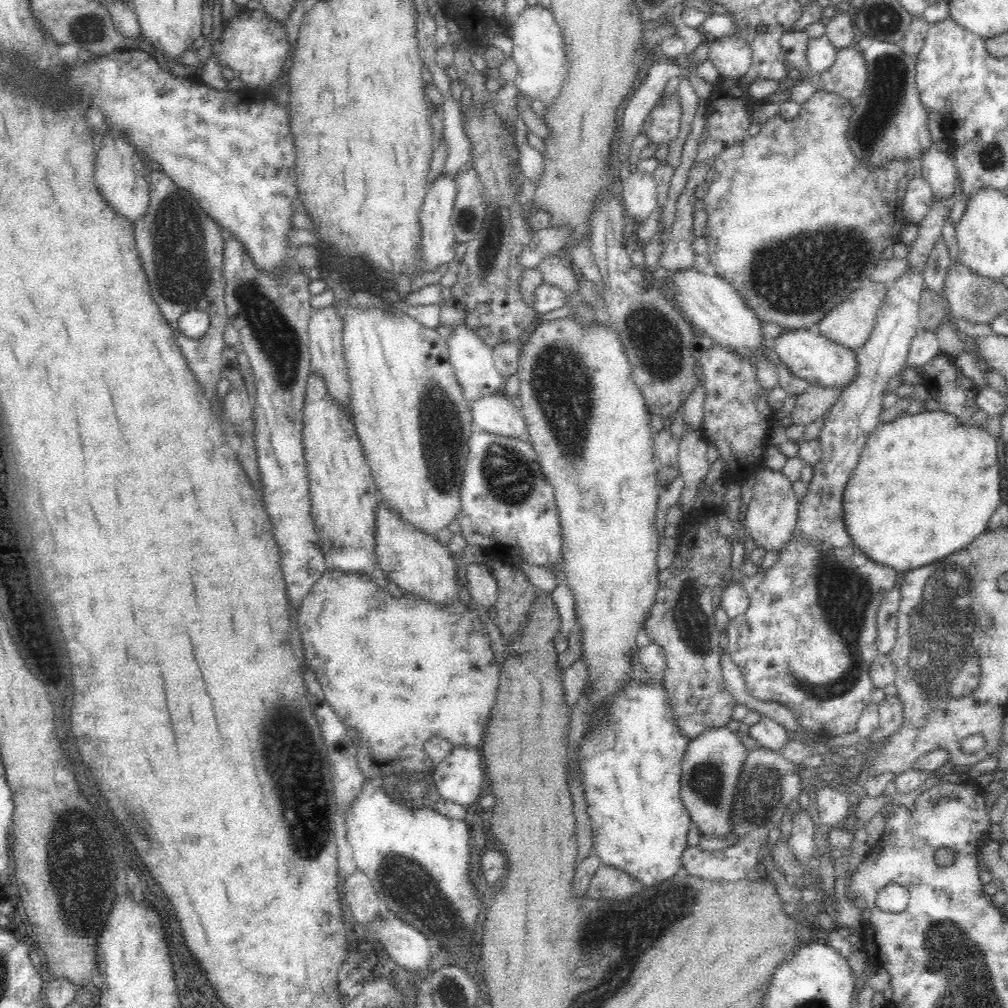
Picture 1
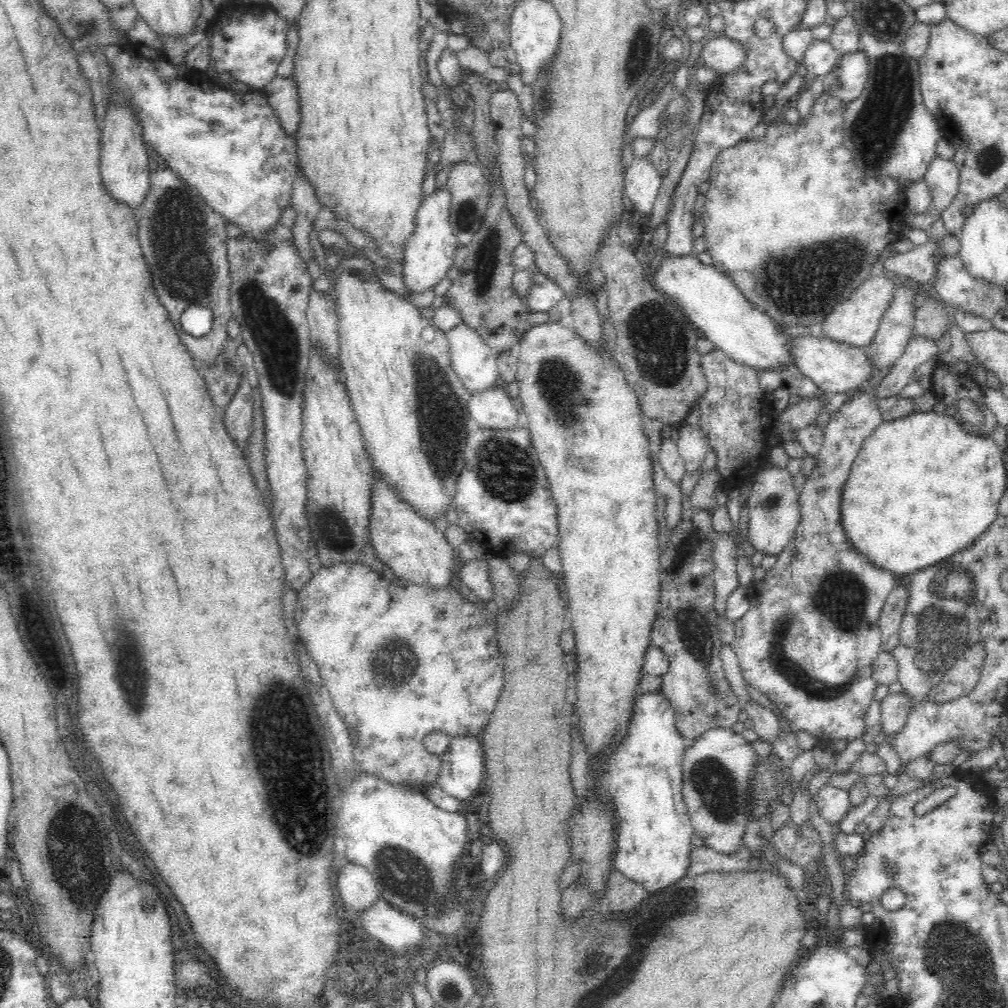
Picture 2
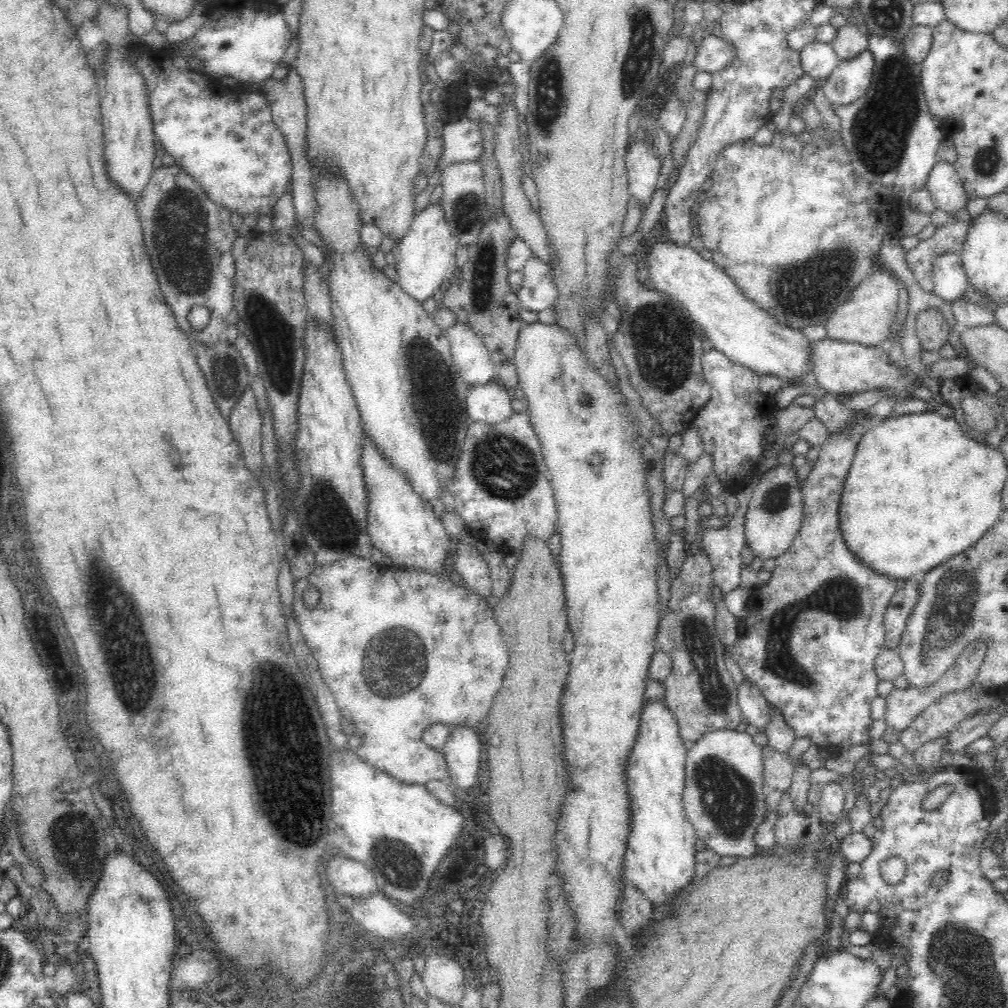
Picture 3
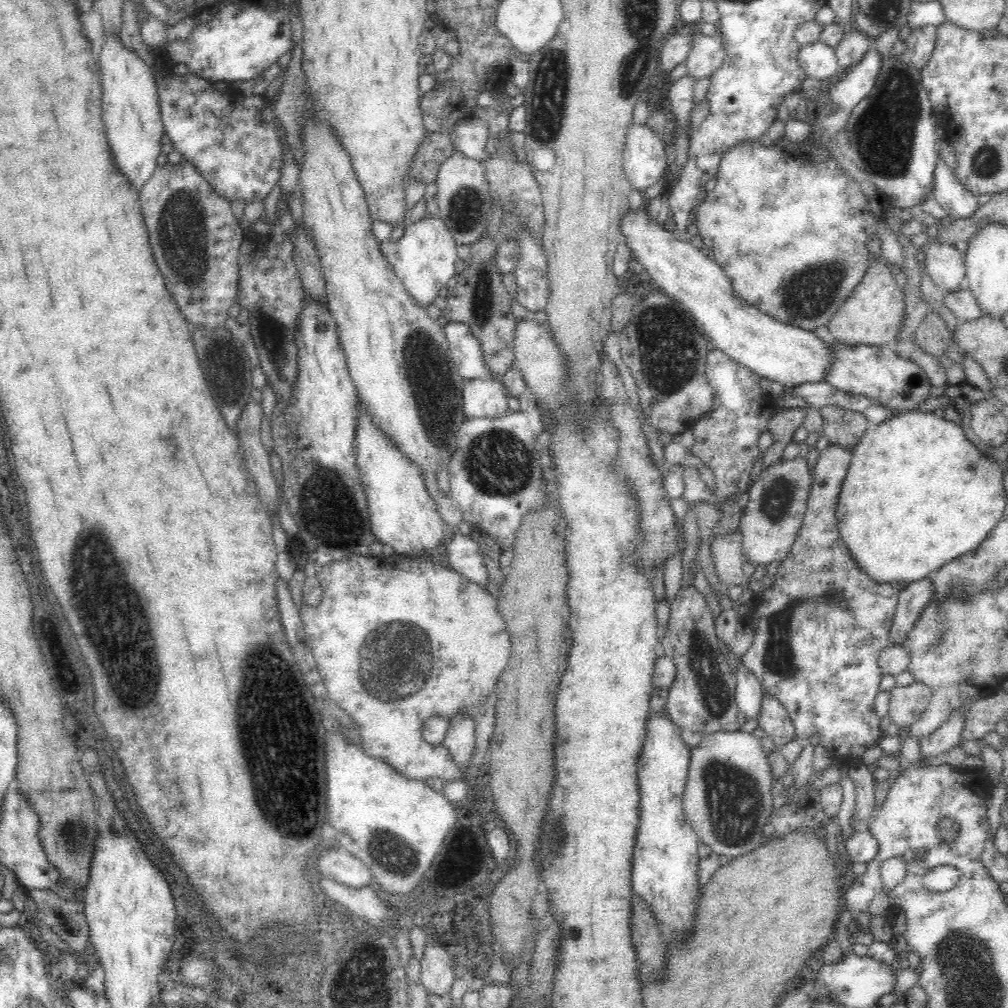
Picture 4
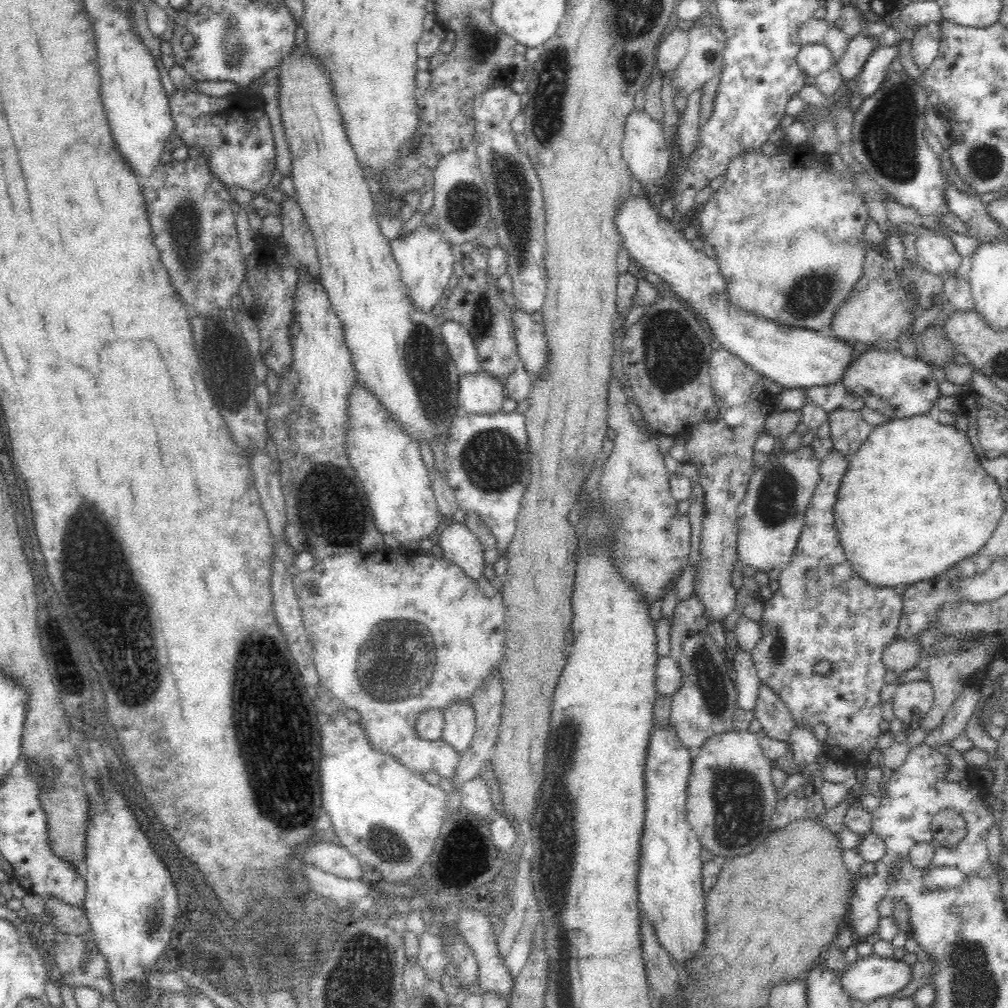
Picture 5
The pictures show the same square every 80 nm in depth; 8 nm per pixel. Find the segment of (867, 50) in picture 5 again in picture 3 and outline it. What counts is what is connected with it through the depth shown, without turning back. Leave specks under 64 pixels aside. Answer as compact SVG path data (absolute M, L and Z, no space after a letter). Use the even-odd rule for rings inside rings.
M849 19L846 26L838 30L838 37L831 44L839 61L855 60L869 48L869 34L858 30L856 23Z

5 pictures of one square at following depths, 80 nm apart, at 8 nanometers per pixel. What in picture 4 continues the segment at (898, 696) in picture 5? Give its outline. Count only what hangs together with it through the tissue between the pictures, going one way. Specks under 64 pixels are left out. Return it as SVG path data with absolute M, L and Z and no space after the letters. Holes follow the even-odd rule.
M920 681L891 689L887 716L903 730L924 714L932 698L932 689Z

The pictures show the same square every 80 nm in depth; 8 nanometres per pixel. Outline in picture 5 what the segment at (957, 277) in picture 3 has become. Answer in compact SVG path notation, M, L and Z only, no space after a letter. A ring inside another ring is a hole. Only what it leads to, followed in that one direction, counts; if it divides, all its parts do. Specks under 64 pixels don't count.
M918 222L914 232L914 244L916 244L916 256L922 268L934 274L946 276L948 273L957 271L964 263L962 256L956 251L956 246L950 238L934 232L926 225Z

